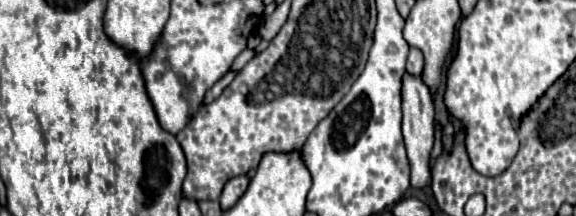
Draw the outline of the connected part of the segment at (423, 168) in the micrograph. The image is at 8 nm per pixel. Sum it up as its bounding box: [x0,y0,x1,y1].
[403,76,433,188]

